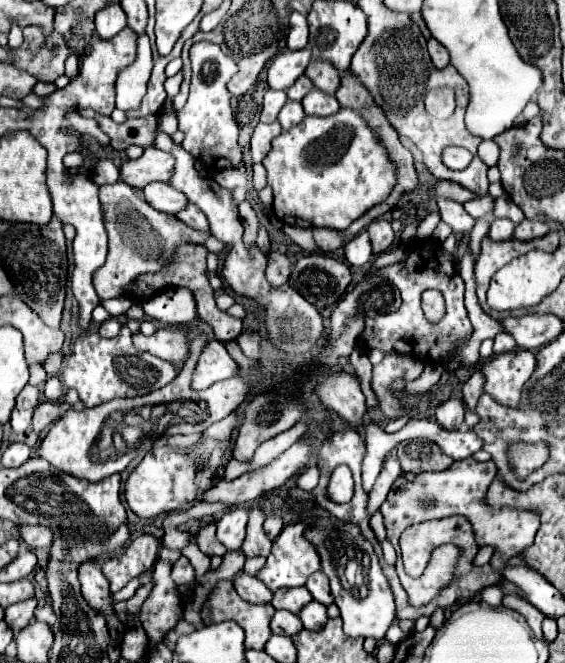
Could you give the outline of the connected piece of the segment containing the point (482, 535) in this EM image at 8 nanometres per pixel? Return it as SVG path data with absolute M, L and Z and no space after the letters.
M465 458L455 462L451 468L443 472L429 472L429 474L401 474L389 494L385 504L381 506L381 514L385 518L387 540L399 552L399 536L405 528L413 524L421 524L433 518L447 518L447 516L465 516L471 518L471 526L475 532L477 546L491 546L493 558L491 568L501 570L509 562L509 558L517 556L527 544L533 544L535 532L539 528L537 512L517 512L515 508L501 508L501 512L493 512L485 504L485 490L493 482L493 462L475 462L473 458Z

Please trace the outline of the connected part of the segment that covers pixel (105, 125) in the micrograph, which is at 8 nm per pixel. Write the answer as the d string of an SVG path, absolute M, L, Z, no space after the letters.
M81 110L81 116L95 118L99 122L99 128L111 138L111 147L115 150L125 150L130 145L137 145L145 148L153 142L157 132L157 120L159 116L145 116L145 118L129 118L118 124L111 118L97 116L95 112Z

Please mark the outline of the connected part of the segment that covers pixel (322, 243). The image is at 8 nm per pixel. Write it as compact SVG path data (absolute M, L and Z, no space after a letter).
M315 228L315 230L313 230L313 238L315 238L317 246L319 246L321 250L325 250L325 252L333 252L333 250L337 250L337 248L343 246L343 238L341 238L337 232L333 232L333 230Z

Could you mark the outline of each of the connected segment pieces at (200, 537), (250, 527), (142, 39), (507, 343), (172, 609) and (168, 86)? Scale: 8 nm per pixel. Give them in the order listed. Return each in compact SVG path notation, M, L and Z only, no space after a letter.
M207 524L197 534L197 546L207 556L223 556L227 548L215 538L215 524Z
M261 508L249 510L249 522L247 522L247 538L243 542L245 556L267 556L271 548L271 540L263 532L265 514Z
M139 36L137 40L137 60L129 68L121 70L117 78L117 108L137 110L141 106L141 98L147 90L147 80L151 76L153 56L147 36Z
M497 334L495 336L495 346L493 346L493 350L495 350L495 354L503 354L503 352L509 352L509 350L513 350L513 348L517 348L517 344L513 342L513 338L511 338L511 334Z
M161 548L157 564L153 568L155 588L141 606L141 624L152 643L161 641L179 622L181 604L177 596L177 584L171 580L171 566L179 560L181 550Z
M182 70L179 71L176 75L166 79L164 86L167 96L169 98L174 99L174 97L178 94L182 81L183 81Z

